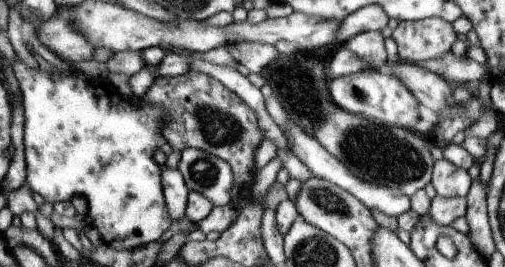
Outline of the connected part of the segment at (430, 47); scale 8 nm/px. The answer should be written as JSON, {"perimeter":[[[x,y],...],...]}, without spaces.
{"perimeter":[[[440,18],[399,23],[391,36],[398,45],[398,54],[409,62],[441,58],[459,38],[451,24]]]}

